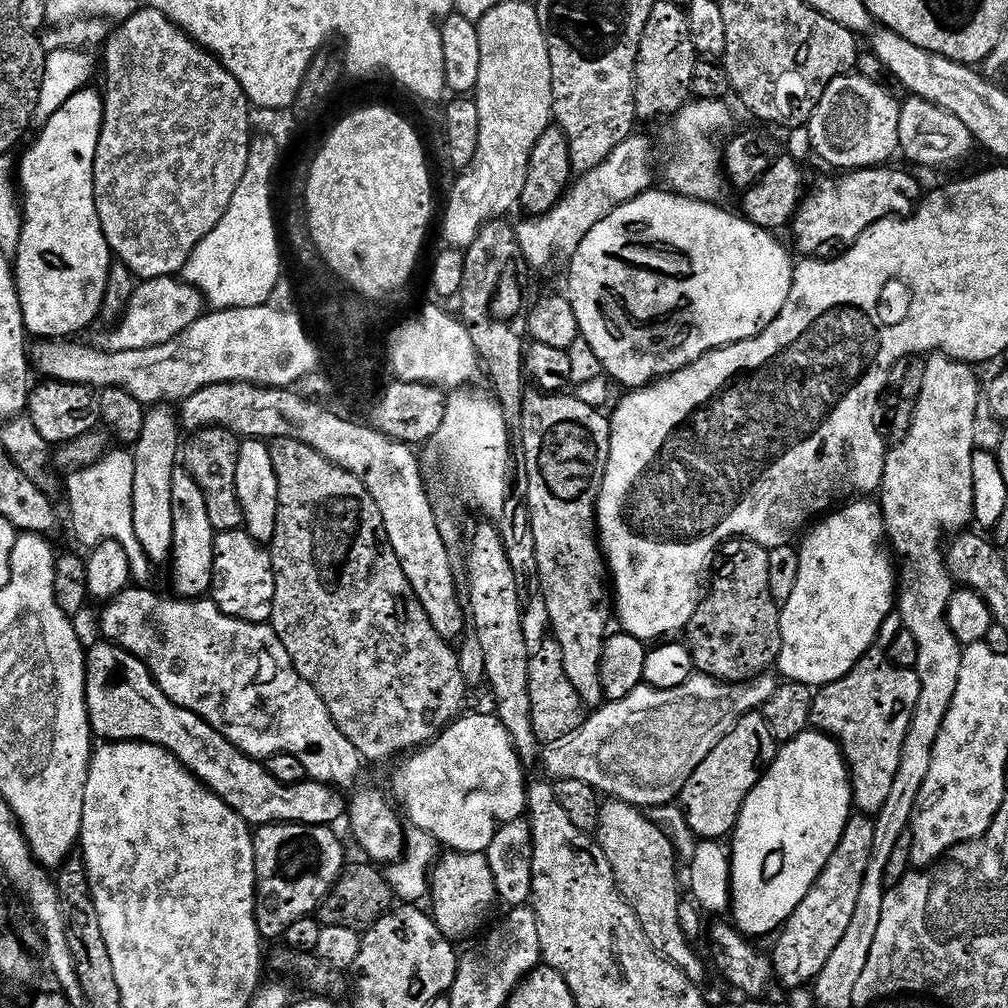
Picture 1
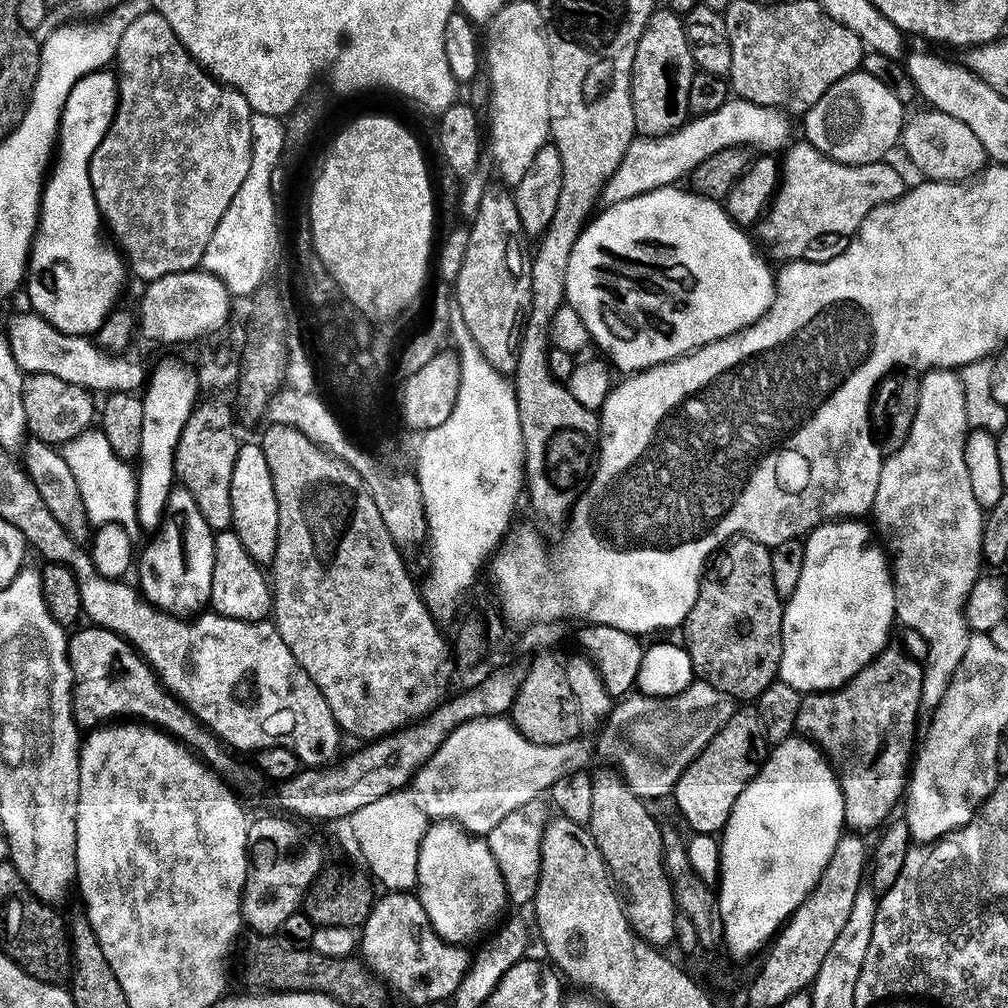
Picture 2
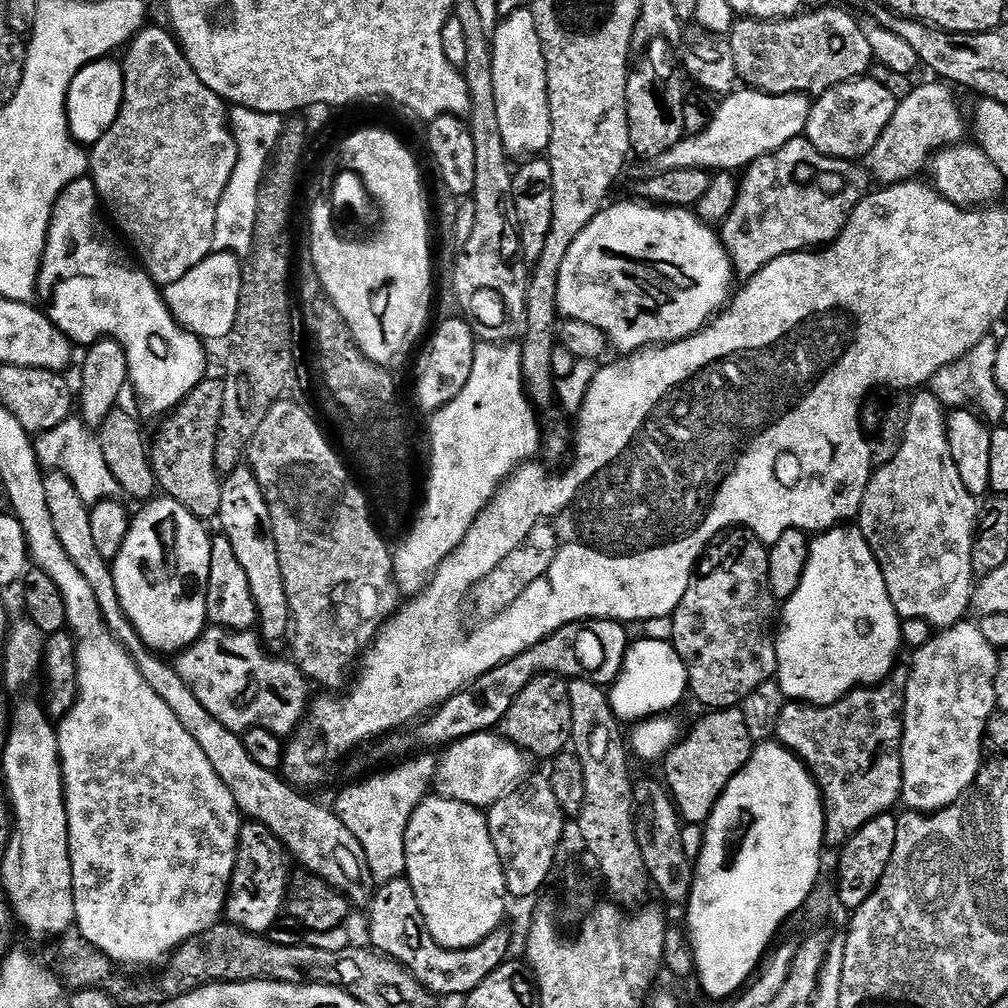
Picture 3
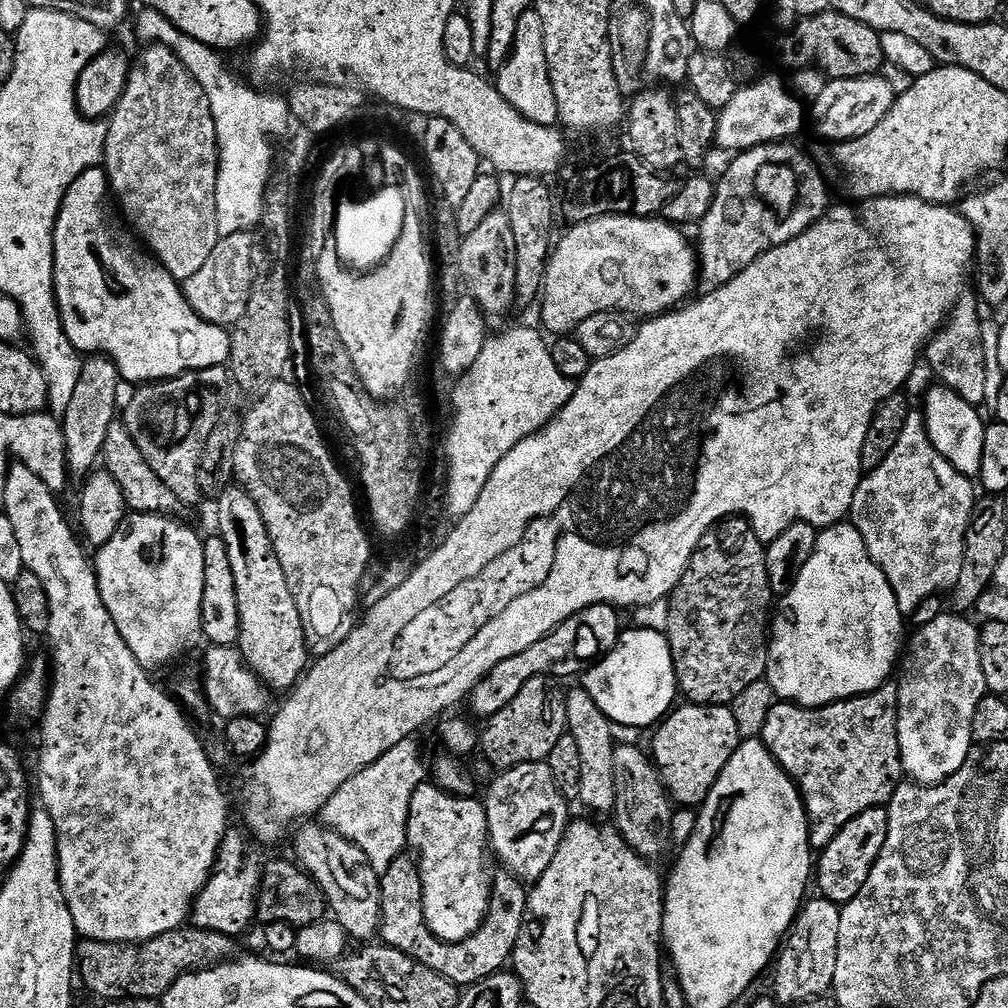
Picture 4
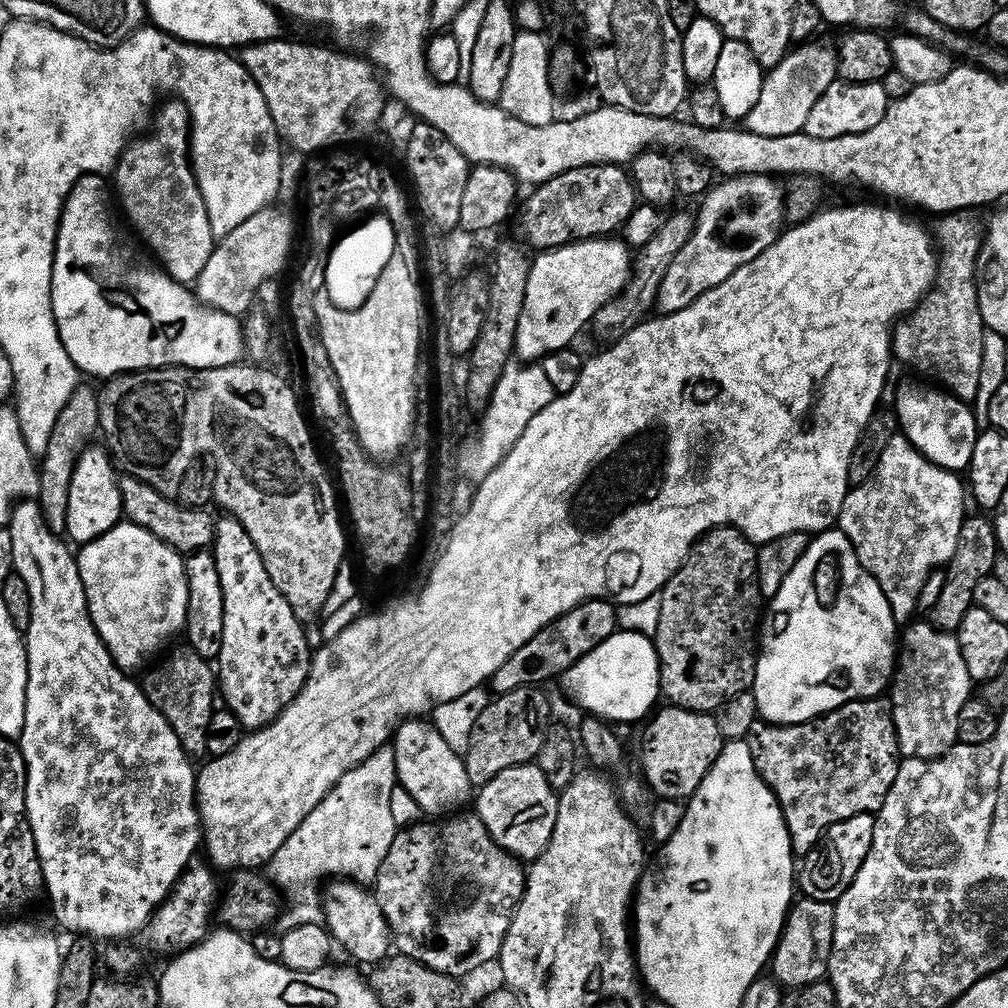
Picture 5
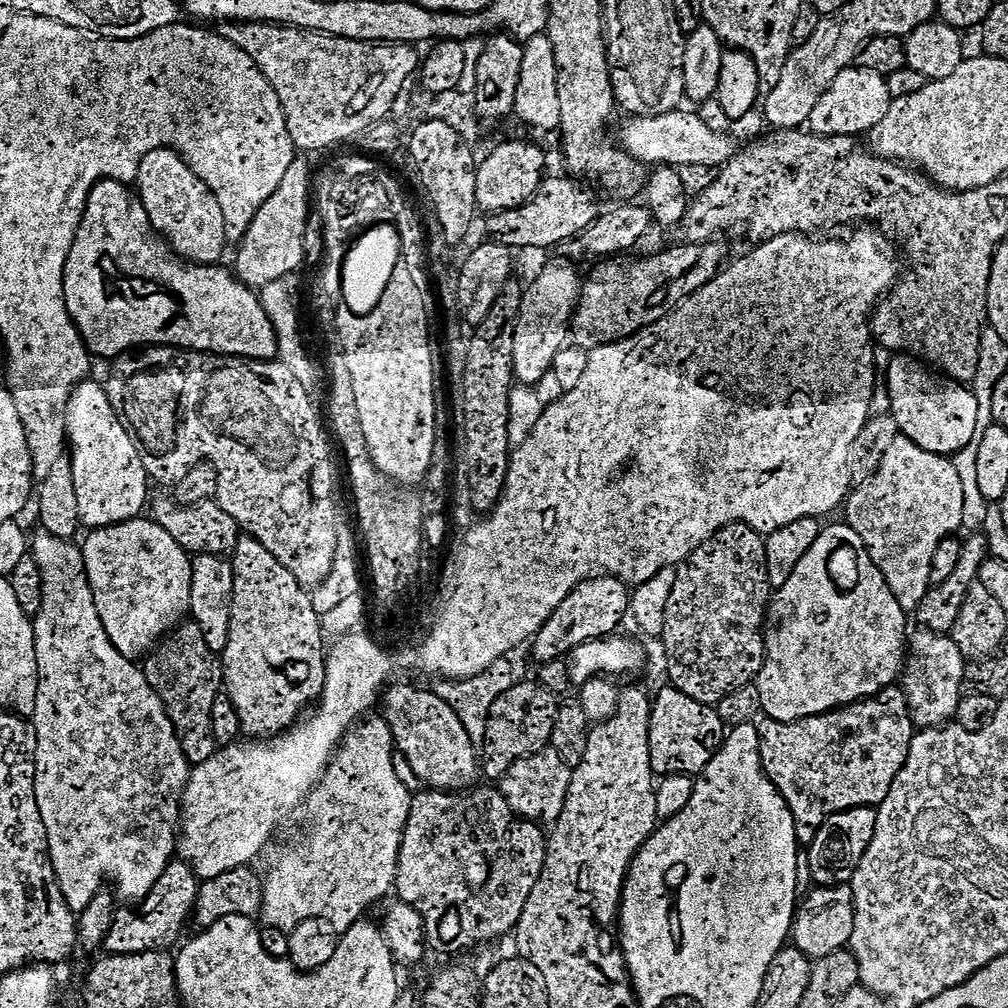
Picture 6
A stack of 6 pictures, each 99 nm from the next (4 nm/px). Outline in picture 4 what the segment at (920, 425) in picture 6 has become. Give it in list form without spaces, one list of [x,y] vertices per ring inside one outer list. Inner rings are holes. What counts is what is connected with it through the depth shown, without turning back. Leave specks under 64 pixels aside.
[[[943,386],[929,387],[928,391],[923,393],[922,411],[924,414],[924,425],[928,431],[930,442],[950,466],[954,466],[969,478],[979,477],[982,470],[982,446],[984,445],[984,430],[986,420],[980,417],[981,409],[975,404],[966,402],[954,390]]]

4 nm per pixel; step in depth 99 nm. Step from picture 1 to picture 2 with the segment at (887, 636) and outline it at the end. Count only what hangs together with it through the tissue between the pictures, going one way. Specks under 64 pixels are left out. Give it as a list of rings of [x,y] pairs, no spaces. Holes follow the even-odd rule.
[[[889,646],[860,675],[834,692],[808,694],[798,710],[796,729],[824,753],[844,795],[844,823],[853,833],[865,834],[883,829],[893,819],[892,811],[901,807],[906,796],[910,769],[914,763],[914,749],[918,744],[916,719],[922,713],[925,665],[909,656],[903,647]]]

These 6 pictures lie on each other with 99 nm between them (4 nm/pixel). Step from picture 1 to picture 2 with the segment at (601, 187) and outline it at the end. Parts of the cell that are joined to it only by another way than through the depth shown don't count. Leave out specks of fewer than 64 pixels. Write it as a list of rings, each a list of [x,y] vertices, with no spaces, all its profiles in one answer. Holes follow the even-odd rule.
[[[732,98],[716,113],[689,119],[684,127],[660,140],[637,138],[633,140],[630,150],[626,150],[622,166],[614,170],[614,178],[610,178],[604,188],[603,199],[608,200],[609,205],[621,204],[663,188],[679,185],[687,181],[692,172],[698,170],[702,162],[706,162],[706,158],[714,158],[714,154],[722,150],[757,148],[757,153],[760,154],[779,153],[779,148],[783,149],[789,143],[788,135],[792,132],[792,124],[787,119],[791,120],[779,108],[767,108]]]

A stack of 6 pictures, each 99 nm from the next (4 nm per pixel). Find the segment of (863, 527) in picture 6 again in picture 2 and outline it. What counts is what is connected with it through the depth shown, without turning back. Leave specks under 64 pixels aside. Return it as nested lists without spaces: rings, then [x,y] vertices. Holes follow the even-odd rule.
[[[952,370],[929,372],[920,385],[922,398],[914,430],[910,430],[906,446],[884,462],[874,528],[890,557],[892,581],[896,583],[897,621],[904,623],[905,629],[918,630],[930,646],[922,704],[925,709],[935,710],[968,649],[966,609],[969,594],[982,578],[980,568],[985,567],[982,534],[986,512],[974,498],[970,470],[966,470],[970,425],[959,375]]]

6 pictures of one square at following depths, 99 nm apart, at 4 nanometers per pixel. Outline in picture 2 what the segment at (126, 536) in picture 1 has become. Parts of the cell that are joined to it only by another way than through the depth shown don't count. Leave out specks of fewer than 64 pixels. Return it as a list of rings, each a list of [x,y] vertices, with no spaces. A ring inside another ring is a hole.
[[[89,430],[74,438],[69,444],[63,445],[66,466],[70,466],[74,479],[78,481],[78,490],[82,490],[82,502],[86,502],[86,514],[89,521],[97,525],[121,524],[127,532],[136,534],[141,531],[140,520],[136,517],[136,486],[138,483],[137,473],[129,461],[118,458],[110,447],[110,441],[106,438],[103,430]]]

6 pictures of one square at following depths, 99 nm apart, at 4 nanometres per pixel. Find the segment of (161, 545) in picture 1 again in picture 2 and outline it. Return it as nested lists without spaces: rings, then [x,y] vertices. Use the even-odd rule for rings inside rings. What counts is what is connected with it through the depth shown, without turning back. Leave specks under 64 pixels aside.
[[[164,364],[156,373],[151,373],[147,381],[146,389],[148,393],[143,393],[144,401],[144,425],[142,426],[142,450],[138,461],[138,483],[136,486],[136,517],[140,520],[141,529],[159,529],[163,519],[164,511],[168,505],[168,499],[172,489],[177,487],[176,479],[176,451],[178,442],[182,440],[182,430],[186,430],[186,422],[190,422],[193,410],[198,406],[202,391],[200,389],[197,369],[184,364]]]

